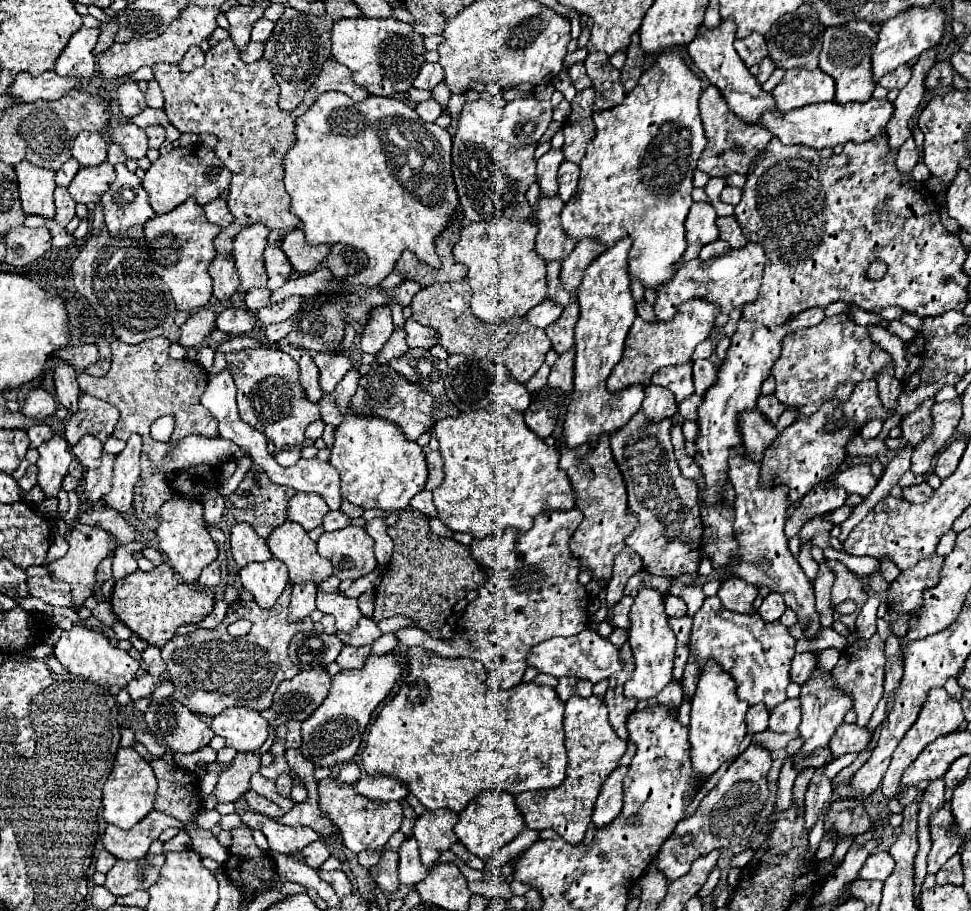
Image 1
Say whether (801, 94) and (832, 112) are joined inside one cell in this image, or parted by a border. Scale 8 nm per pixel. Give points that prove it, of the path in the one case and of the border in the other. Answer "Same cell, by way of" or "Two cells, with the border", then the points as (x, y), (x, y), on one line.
Two cells, with the border (779, 112), (791, 111), (800, 107), (810, 106), (811, 104), (827, 103), (833, 101)

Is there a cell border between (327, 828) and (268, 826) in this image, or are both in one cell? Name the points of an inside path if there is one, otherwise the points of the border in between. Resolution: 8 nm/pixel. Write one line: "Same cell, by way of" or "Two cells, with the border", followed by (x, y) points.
Two cells, with the border (277, 820), (280, 823), (283, 823), (284, 825), (302, 826), (310, 828), (311, 830), (316, 831), (316, 833), (318, 833), (320, 837)

